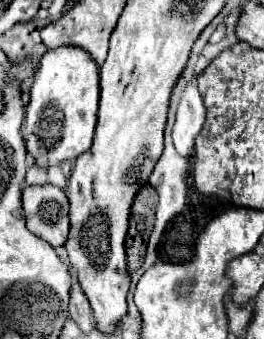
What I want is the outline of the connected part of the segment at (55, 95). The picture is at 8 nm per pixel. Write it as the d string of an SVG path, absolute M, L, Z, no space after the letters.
M81 48L47 50L33 76L29 96L31 100L23 122L23 138L29 156L35 158L39 168L59 166L91 148L97 124L99 68L91 62L87 52L81 52Z

